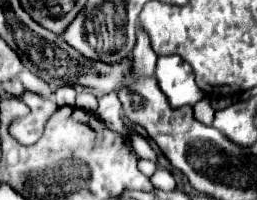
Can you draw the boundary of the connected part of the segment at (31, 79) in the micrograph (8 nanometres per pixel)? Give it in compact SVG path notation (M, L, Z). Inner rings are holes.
M30 71L21 72L17 79L25 86L27 90L33 91L34 93L39 93L44 97L49 97L52 94L52 90L49 85Z

